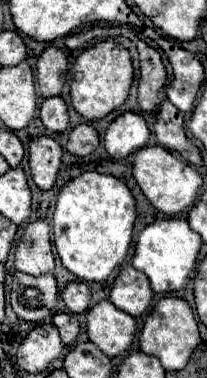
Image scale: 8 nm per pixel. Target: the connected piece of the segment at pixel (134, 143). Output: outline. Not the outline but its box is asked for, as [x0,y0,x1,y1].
[104,112,150,160]

